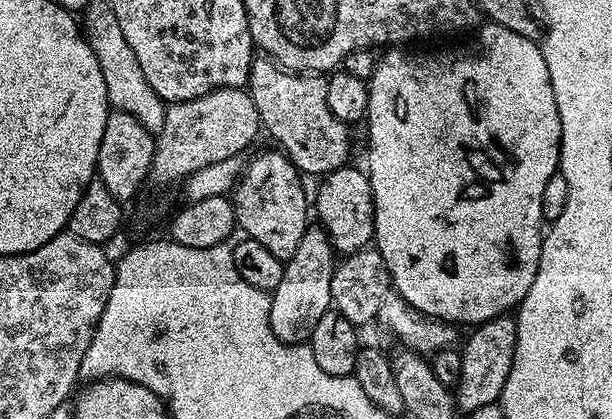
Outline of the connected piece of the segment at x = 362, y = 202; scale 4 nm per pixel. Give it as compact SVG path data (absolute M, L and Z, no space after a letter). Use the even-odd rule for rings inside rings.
M363 168L336 169L323 178L320 190L314 193L314 217L319 228L325 229L337 254L347 255L369 248L374 237L374 199L368 174Z

